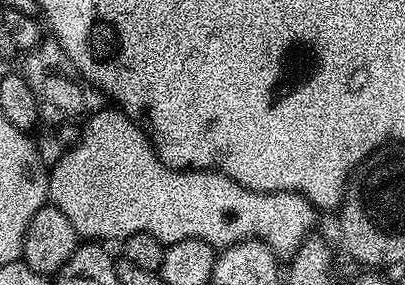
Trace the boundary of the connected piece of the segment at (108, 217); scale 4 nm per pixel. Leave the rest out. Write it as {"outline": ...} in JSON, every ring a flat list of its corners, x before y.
{"outline":[[104,106,99,109,97,114,89,117,82,125,79,141,70,145,64,152,67,153,55,165,53,163,50,165,47,178,47,195,53,207,61,210,61,214,65,214,65,218,69,218,69,222,73,222,73,230,83,238,98,238,103,242,108,242,107,240,122,242,128,236,132,236,138,232,144,232,145,234,153,234,153,238,160,240,164,246,176,244,185,238,197,238,198,240,209,242,217,250,228,248,230,244,236,244,237,242,260,240,261,242,265,242,265,246,273,249,276,256,290,258,295,255,295,251,301,246,303,239,306,236,312,235,314,229,311,227,315,224,317,209,301,194,297,194,296,192,254,192,237,182,233,182,220,171,209,172,206,170,168,168,166,164,161,163,159,160,159,155,155,153,155,147,151,145,151,139,144,134,143,129,138,124,134,124,123,111,115,106]]}

